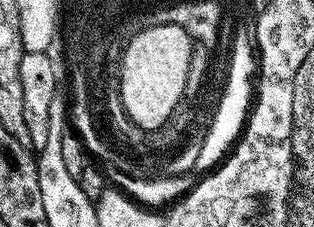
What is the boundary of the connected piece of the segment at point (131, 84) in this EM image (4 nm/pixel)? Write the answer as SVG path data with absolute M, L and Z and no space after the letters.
M152 28L152 32L144 32L140 40L130 42L122 66L122 94L130 118L140 120L147 128L160 124L160 120L172 112L180 88L184 88L184 72L188 72L188 40L184 40L180 28Z

